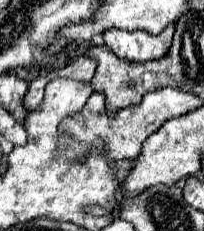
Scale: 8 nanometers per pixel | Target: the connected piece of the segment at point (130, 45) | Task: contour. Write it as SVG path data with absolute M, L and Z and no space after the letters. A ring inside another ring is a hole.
M172 23L158 35L150 35L148 31L110 29L104 33L104 43L114 51L114 55L126 61L144 63L150 59L162 59L170 49L172 35L174 35Z

